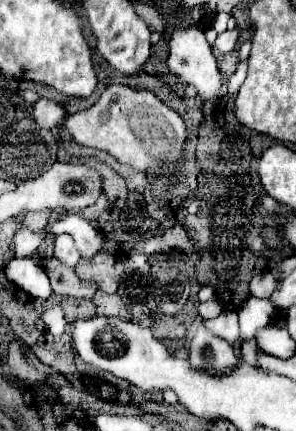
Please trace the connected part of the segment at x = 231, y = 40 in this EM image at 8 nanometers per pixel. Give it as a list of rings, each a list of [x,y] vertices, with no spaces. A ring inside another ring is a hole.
[[[231,29],[231,31],[225,31],[217,37],[213,49],[221,51],[221,53],[231,53],[233,49],[237,49],[237,41],[239,41],[239,29]]]

